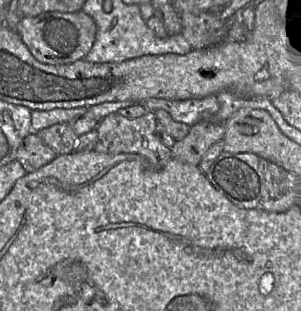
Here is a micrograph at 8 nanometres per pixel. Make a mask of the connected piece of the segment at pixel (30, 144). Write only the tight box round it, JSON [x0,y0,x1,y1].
[16,133,58,173]

